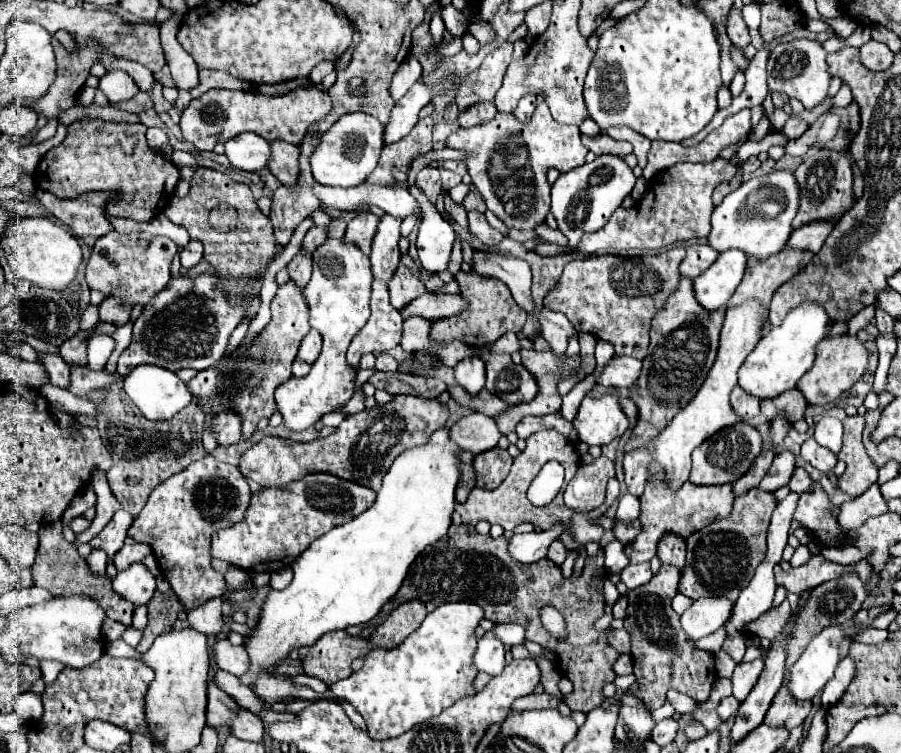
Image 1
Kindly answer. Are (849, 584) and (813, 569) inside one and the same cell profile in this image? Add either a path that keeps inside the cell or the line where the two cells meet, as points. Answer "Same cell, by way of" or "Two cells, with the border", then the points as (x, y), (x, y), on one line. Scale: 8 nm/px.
Two cells, with the border (812, 590), (827, 581), (838, 579), (844, 574), (853, 574), (854, 572), (857, 572), (858, 576), (865, 581)

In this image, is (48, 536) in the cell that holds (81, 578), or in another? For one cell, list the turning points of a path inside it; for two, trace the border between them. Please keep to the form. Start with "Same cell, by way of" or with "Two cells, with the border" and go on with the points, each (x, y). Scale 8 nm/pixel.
Same cell, by way of (57, 561)

